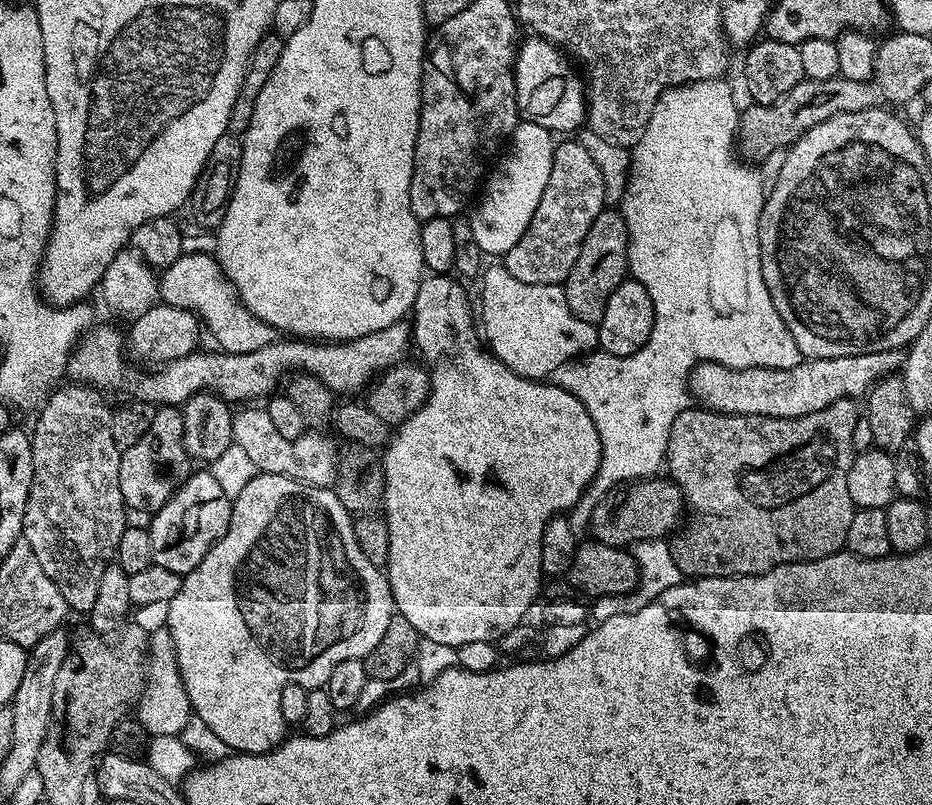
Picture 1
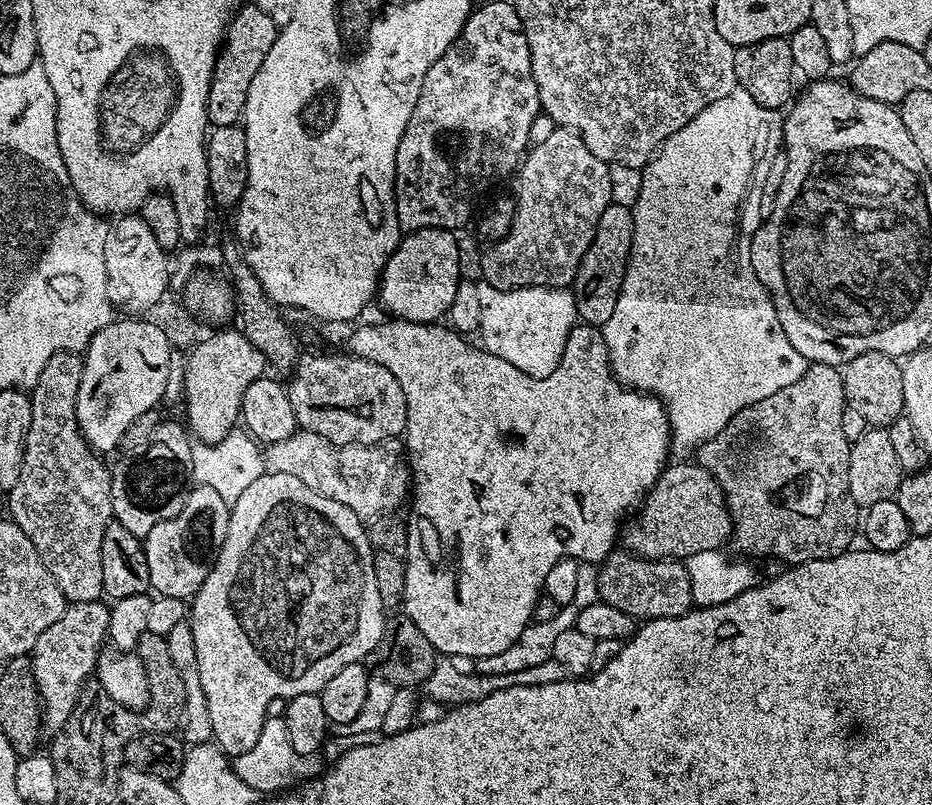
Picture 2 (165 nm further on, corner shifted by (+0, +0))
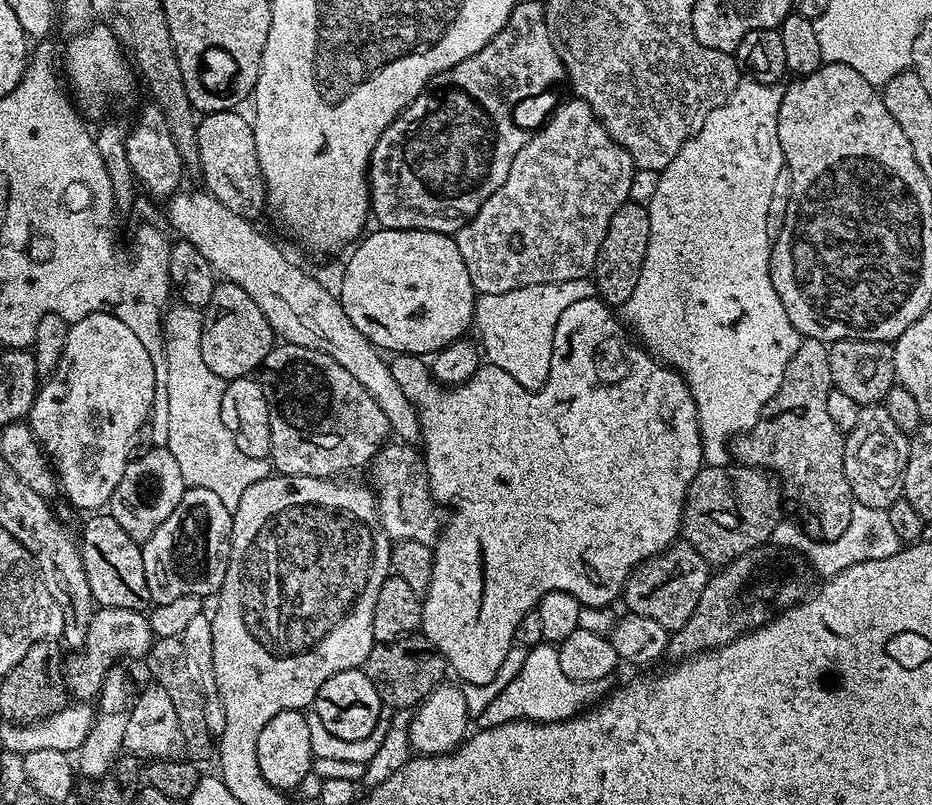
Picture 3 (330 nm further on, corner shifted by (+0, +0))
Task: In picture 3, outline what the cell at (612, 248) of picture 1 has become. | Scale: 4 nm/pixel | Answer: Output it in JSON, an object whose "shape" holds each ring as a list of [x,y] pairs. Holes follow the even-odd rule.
{"shape":[[[633,202],[614,210],[606,238],[598,250],[594,283],[601,300],[609,306],[622,306],[634,294],[634,285],[638,283],[638,274],[642,274],[642,262],[646,258],[646,242],[650,242],[650,218],[647,207]]]}

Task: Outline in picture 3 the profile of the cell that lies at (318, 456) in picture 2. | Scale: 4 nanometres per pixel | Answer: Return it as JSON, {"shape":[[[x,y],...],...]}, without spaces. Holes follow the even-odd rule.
{"shape":[[[388,442],[377,452],[375,468],[374,488],[378,493],[378,523],[388,535],[388,539],[393,542],[413,540],[429,546],[435,545],[442,531],[442,520],[436,517],[438,505],[432,497],[428,468],[424,464],[423,455],[411,444]]]}

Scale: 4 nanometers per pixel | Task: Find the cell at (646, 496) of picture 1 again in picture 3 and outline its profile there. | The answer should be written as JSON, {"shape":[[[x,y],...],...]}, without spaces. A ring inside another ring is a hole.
{"shape":[[[729,462],[726,466],[701,467],[699,474],[694,477],[692,484],[688,487],[688,497],[684,499],[684,513],[680,519],[682,539],[690,546],[694,546],[694,550],[698,550],[698,554],[702,554],[702,558],[709,566],[723,566],[729,564],[734,558],[738,558],[750,550],[754,550],[755,548],[769,543],[774,528],[782,521],[780,504],[782,505],[782,485],[777,477],[773,476],[770,472],[764,471],[763,468],[747,468],[744,464],[737,464],[735,462]]]}

